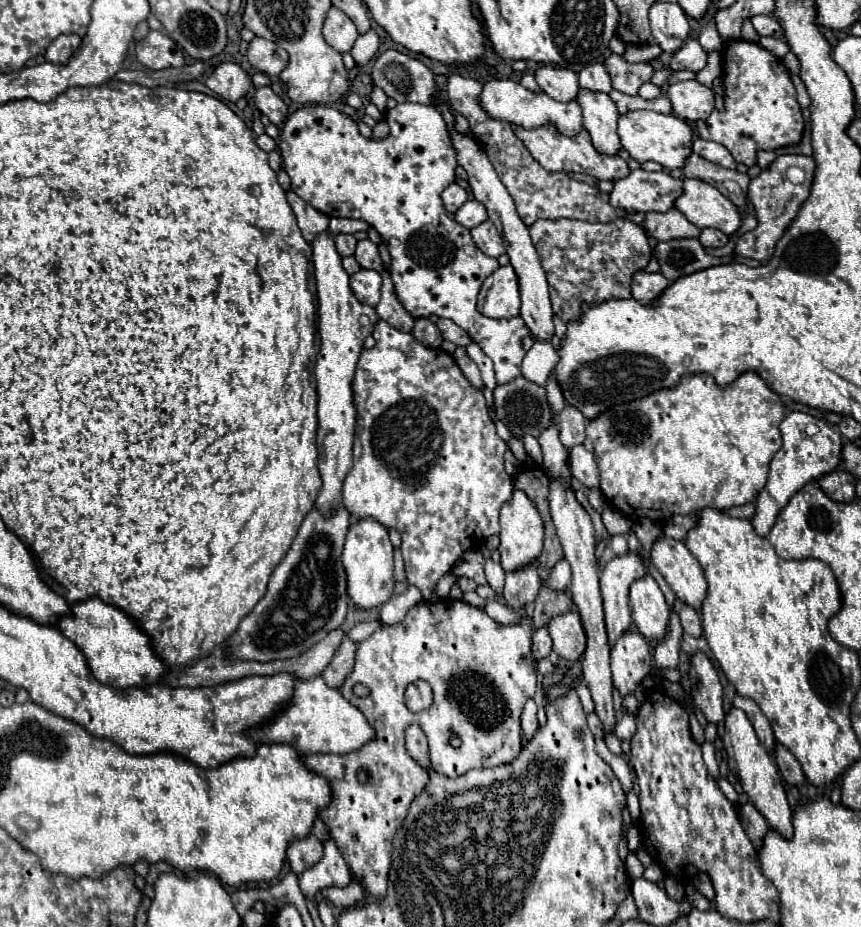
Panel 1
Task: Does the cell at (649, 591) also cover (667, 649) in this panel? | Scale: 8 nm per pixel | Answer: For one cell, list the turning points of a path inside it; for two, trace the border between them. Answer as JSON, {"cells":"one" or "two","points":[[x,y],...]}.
{"cells":"two","points":[[655,644],[661,642],[668,634],[671,608]]}

